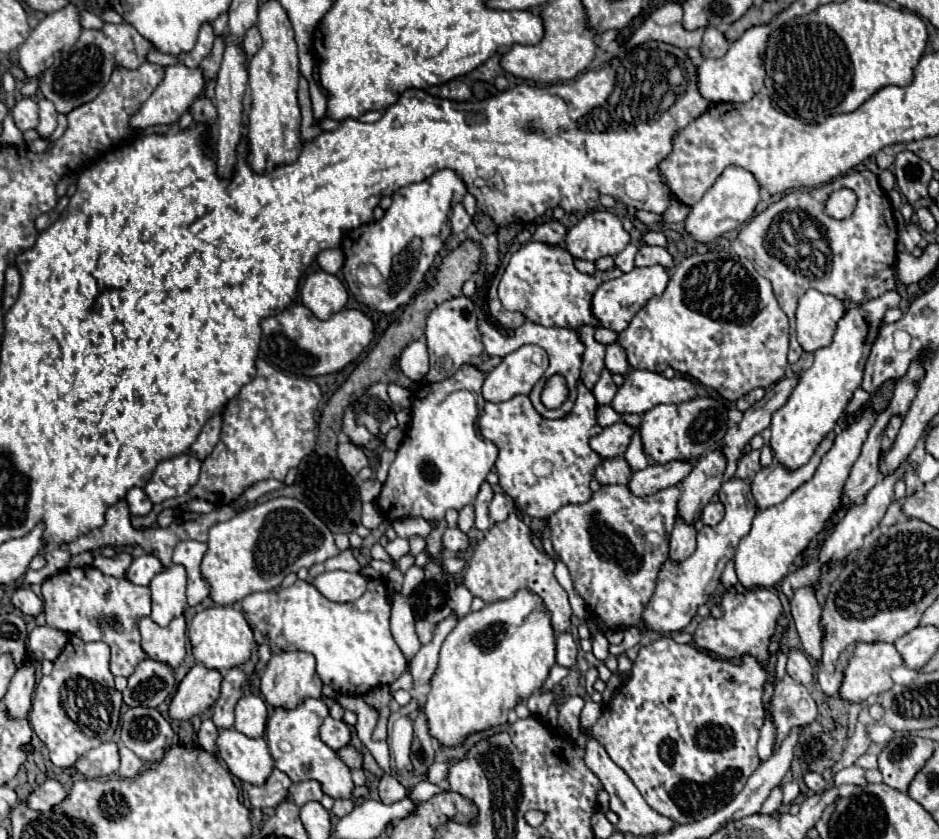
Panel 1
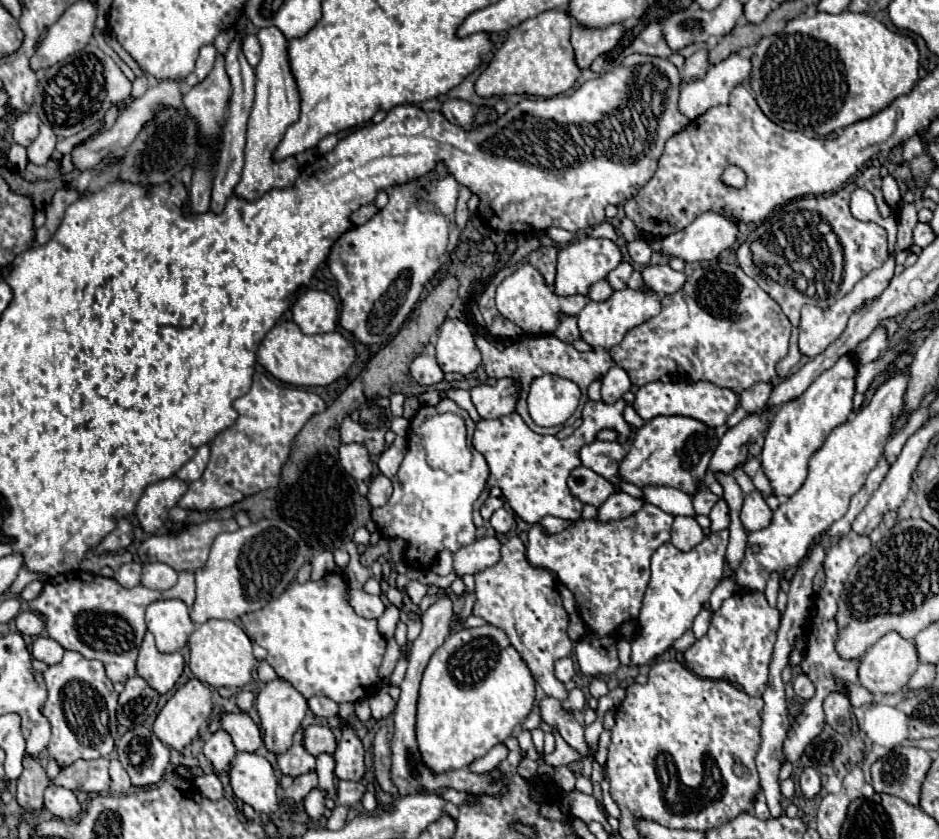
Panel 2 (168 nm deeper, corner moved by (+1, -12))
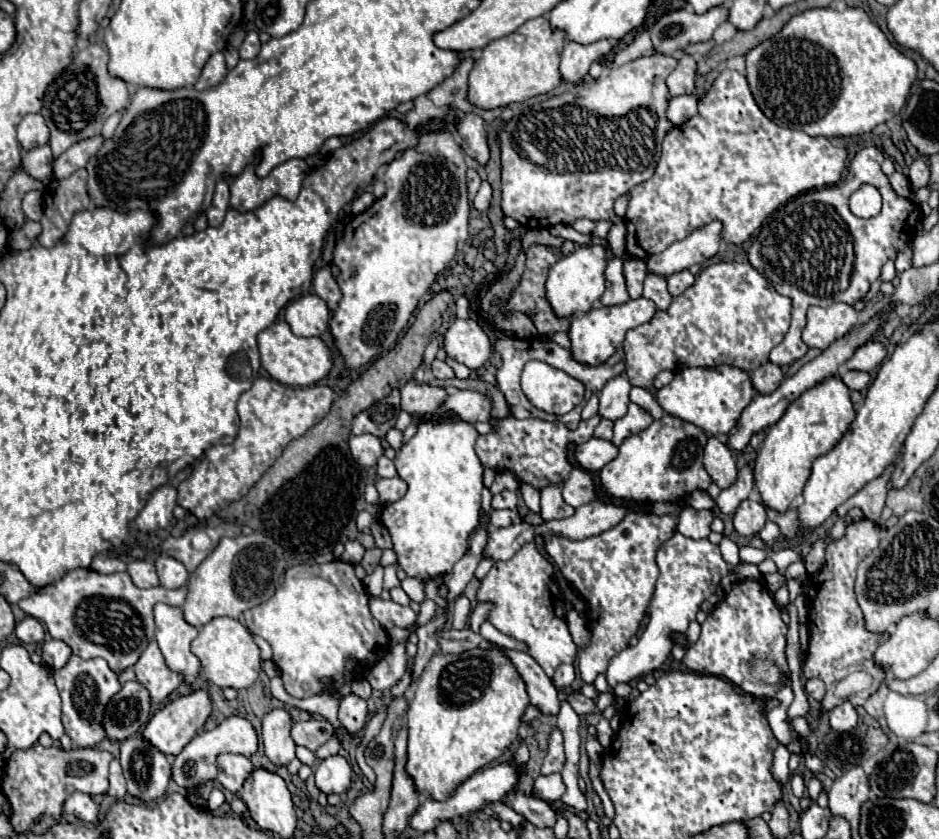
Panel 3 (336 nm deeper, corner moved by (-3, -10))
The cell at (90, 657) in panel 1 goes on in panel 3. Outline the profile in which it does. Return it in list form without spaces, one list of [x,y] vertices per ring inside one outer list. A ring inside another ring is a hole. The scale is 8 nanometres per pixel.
[[[73,655],[69,663],[55,671],[55,683],[61,695],[61,711],[63,711],[63,727],[65,733],[73,739],[77,747],[93,747],[105,739],[105,731],[101,727],[103,709],[109,699],[121,689],[117,673],[113,673],[105,659],[89,659],[83,661],[81,657]]]

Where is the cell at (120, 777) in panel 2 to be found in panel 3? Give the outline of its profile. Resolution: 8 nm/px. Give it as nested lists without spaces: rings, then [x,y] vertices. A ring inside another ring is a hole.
[[[111,761],[111,769],[109,769],[109,791],[107,795],[115,797],[115,799],[123,799],[127,795],[127,787],[125,787],[125,777],[121,773],[121,765],[119,761]]]

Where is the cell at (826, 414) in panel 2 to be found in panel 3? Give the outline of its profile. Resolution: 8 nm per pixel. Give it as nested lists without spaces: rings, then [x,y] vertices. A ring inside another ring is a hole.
[[[831,377],[795,399],[787,407],[785,415],[773,427],[769,427],[755,459],[755,485],[761,493],[763,505],[785,513],[791,507],[793,499],[801,495],[811,475],[813,461],[829,453],[841,441],[841,435],[849,429],[849,423],[853,419],[855,409],[849,397],[849,389],[839,377]]]

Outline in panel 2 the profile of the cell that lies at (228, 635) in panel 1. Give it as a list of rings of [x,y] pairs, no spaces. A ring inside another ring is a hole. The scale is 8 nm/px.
[[[211,619],[203,625],[199,625],[191,635],[189,635],[189,667],[193,675],[211,687],[243,687],[251,681],[253,667],[257,665],[257,659],[251,653],[251,639],[245,635],[245,631],[233,623],[233,621],[219,621]]]

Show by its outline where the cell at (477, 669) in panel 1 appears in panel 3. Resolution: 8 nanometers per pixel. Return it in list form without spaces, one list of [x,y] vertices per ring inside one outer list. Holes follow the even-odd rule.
[[[499,647],[471,649],[461,655],[435,653],[423,669],[419,681],[413,685],[413,695],[407,709],[409,739],[405,771],[413,779],[417,793],[427,793],[435,801],[445,801],[477,769],[499,759],[517,739],[519,721],[527,705],[529,695],[525,691],[525,683]]]

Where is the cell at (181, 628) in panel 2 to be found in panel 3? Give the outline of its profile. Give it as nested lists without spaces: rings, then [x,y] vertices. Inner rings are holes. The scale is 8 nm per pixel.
[[[165,603],[155,605],[155,639],[171,671],[183,677],[183,683],[193,685],[201,671],[199,659],[189,651],[191,641],[197,637],[197,629],[183,619],[179,607]]]

